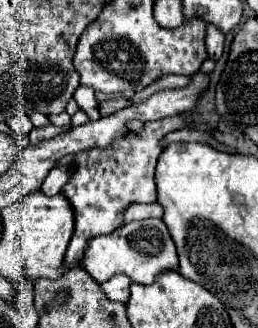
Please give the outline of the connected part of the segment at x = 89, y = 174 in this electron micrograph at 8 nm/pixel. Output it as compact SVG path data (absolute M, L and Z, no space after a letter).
M172 115L158 121L144 123L140 133L124 133L116 137L104 149L86 149L74 155L74 173L62 187L62 195L74 209L74 233L66 251L66 265L80 265L80 251L88 245L88 239L104 233L112 233L122 225L124 211L132 203L156 203L154 171L160 153L164 151L162 139L166 133L188 127L190 119L184 115Z

